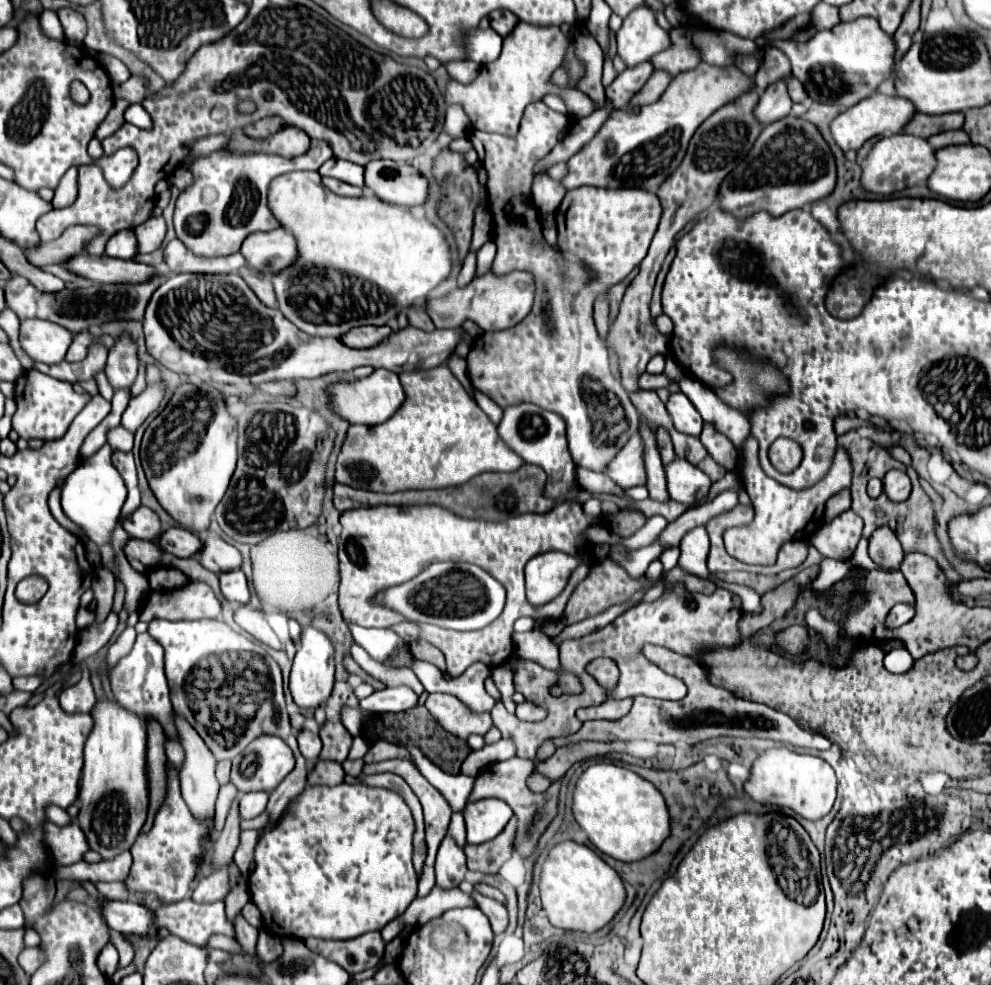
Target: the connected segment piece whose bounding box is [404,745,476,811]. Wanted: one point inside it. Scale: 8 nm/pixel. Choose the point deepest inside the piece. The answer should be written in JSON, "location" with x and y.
{"location":[456,788]}

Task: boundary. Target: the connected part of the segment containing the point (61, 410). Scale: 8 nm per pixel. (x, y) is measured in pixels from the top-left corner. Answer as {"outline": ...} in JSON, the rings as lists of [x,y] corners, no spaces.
{"outline":[[[36,369],[26,371],[16,381],[16,413],[12,417],[12,429],[22,439],[60,439],[68,431],[74,417],[84,409],[84,405],[92,399],[90,393],[76,393],[70,383],[48,377]]]}

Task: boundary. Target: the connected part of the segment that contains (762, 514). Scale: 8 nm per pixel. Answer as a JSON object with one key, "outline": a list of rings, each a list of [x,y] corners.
{"outline":[[[746,439],[740,449],[740,475],[756,511],[754,521],[748,525],[726,529],[724,543],[726,543],[726,551],[740,561],[756,563],[756,565],[772,565],[776,561],[776,553],[782,543],[792,539],[808,539],[820,527],[820,521],[824,515],[824,503],[832,495],[852,485],[852,461],[848,461],[848,453],[844,453],[844,447],[838,447],[826,477],[822,477],[816,485],[808,489],[794,491],[790,487],[780,485],[772,477],[768,477],[762,471],[756,453],[758,453],[756,441]]]}

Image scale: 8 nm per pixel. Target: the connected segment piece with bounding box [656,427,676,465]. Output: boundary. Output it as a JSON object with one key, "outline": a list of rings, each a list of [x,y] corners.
{"outline":[[[660,427],[660,429],[656,431],[656,437],[658,437],[658,449],[660,449],[662,463],[666,465],[666,463],[670,463],[670,461],[676,457],[676,455],[674,455],[672,441],[670,441],[670,433],[668,433],[664,427]]]}

